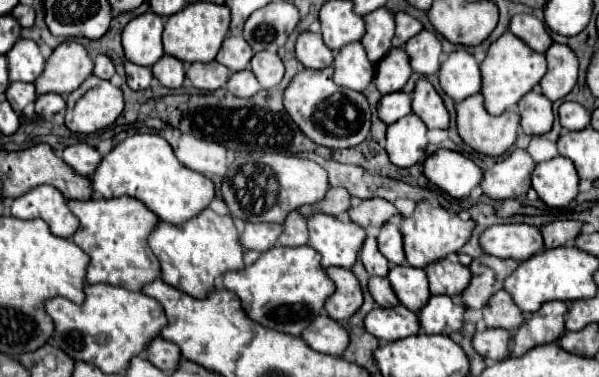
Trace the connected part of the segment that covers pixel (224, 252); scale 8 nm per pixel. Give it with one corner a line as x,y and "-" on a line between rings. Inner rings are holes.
222,198
211,203
203,213
183,225
159,223
157,229
149,235
149,247
161,263
161,279
195,299
203,299
209,291
215,289
215,279
223,277
223,273
243,269
243,247
239,241
239,231
233,225
229,209
-
225,211
223,215
217,212

